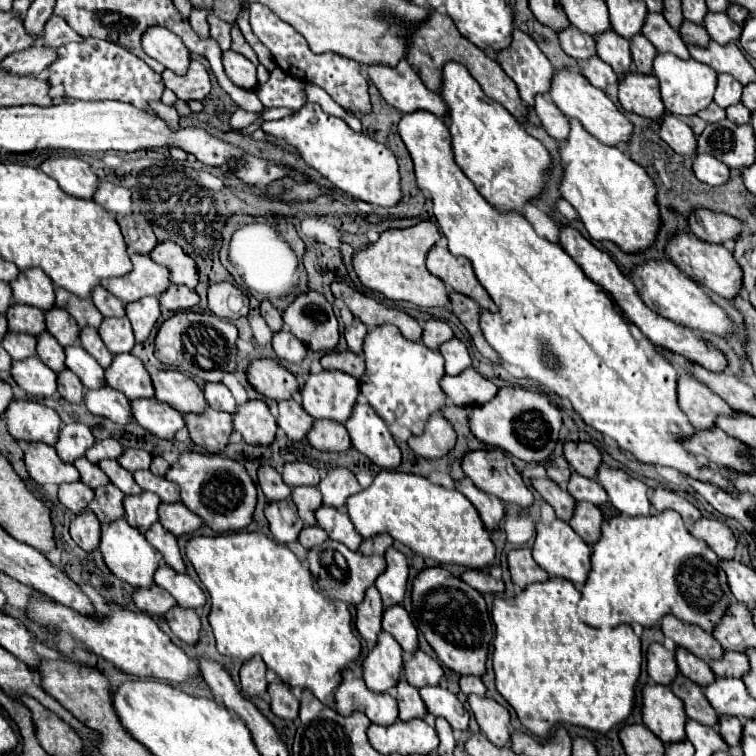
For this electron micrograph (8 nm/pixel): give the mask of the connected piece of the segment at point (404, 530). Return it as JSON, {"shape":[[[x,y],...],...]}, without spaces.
{"shape":[[[381,470],[367,490],[353,494],[347,500],[347,512],[363,538],[375,538],[389,532],[415,554],[439,564],[461,564],[465,568],[483,570],[495,560],[495,544],[475,506],[461,492],[431,484],[417,474]]]}

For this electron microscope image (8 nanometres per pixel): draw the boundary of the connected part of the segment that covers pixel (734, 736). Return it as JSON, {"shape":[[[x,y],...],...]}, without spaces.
{"shape":[[[721,716],[721,718],[719,718],[719,732],[721,732],[723,740],[725,740],[731,748],[739,748],[739,746],[741,746],[743,722],[741,722],[739,718],[733,718],[733,716]]]}

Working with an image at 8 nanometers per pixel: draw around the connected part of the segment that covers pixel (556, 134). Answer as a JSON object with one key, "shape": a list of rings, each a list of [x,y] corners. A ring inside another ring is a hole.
{"shape":[[[537,94],[535,96],[535,106],[533,110],[537,112],[543,128],[547,130],[547,134],[551,138],[555,138],[557,142],[559,140],[565,140],[567,134],[569,134],[569,124],[567,124],[567,118],[561,114],[561,110],[543,94]]]}

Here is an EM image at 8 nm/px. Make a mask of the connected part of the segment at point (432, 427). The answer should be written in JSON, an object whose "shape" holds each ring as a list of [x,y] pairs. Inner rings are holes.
{"shape":[[[435,412],[429,418],[425,432],[421,436],[409,438],[411,450],[415,450],[419,456],[427,460],[437,460],[437,458],[447,456],[453,450],[455,442],[457,442],[457,434],[453,426],[443,418],[441,412]]]}

